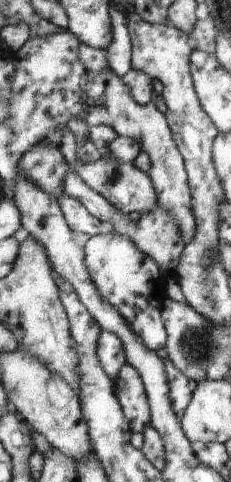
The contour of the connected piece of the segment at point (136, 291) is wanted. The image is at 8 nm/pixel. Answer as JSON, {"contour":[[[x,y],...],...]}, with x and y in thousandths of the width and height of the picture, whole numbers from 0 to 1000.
{"contour":[[[502,481],[398,488],[359,517],[364,548],[429,612],[528,654],[528,660],[558,670],[558,678],[610,701],[623,718],[675,730],[701,745],[723,776],[745,851],[762,857],[762,867],[784,871],[835,813],[823,811],[827,793],[810,780],[797,780],[723,743],[727,732],[714,724],[723,693],[697,654],[701,633],[723,616],[710,598],[714,573],[693,568],[693,556],[658,535],[589,515],[554,492]]]}

